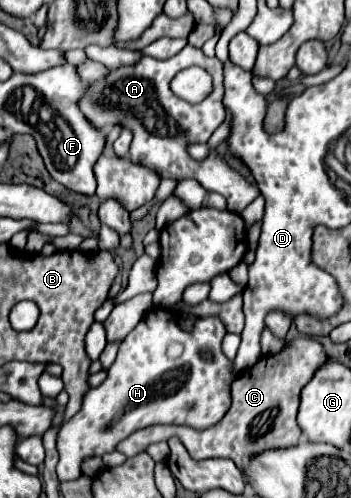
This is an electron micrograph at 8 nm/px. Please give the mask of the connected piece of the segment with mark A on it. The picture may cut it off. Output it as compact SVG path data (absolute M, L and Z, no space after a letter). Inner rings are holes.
M185 45L171 59L159 61L143 55L133 65L123 65L107 71L103 79L89 83L85 95L79 99L77 105L85 119L89 119L89 123L93 123L93 127L97 127L101 133L115 125L121 125L123 129L129 129L133 133L131 141L133 163L149 167L161 179L173 181L195 179L207 191L221 193L229 203L229 211L237 211L240 214L259 195L257 185L235 172L227 163L225 156L220 155L216 149L212 149L203 161L191 159L185 149L187 141L207 143L213 131L223 123L225 109L221 99L223 99L223 63L217 57L215 59L205 57L201 49ZM191 65L203 67L213 77L213 93L197 105L181 101L169 89L169 81L175 77L175 73Z

